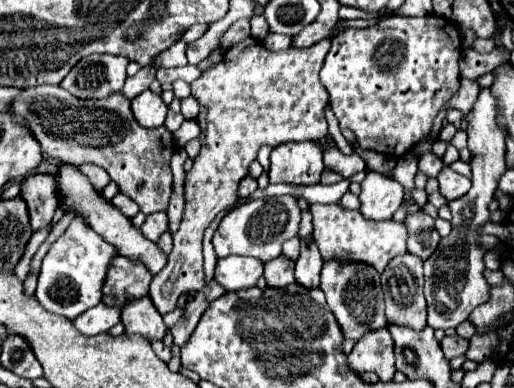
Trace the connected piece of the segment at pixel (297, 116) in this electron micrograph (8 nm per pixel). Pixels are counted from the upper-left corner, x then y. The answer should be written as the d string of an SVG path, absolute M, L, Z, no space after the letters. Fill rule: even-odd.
M245 39L229 51L225 51L223 61L207 71L191 83L191 95L199 101L201 111L197 115L199 123L199 143L201 151L193 159L193 169L185 175L185 211L181 217L179 229L173 233L173 251L169 253L167 267L153 277L149 285L149 297L155 303L157 311L161 315L175 309L177 299L181 293L199 289L205 283L203 273L203 251L201 251L201 239L205 227L227 207L231 207L237 201L237 187L239 181L247 175L249 163L257 159L257 151L261 145L281 145L289 141L313 141L323 135L327 135L327 121L325 121L325 107L329 103L327 89L319 81L319 71L323 67L323 59L331 47L331 39L323 39L309 49L285 49L279 53L267 51L261 41L257 39Z

